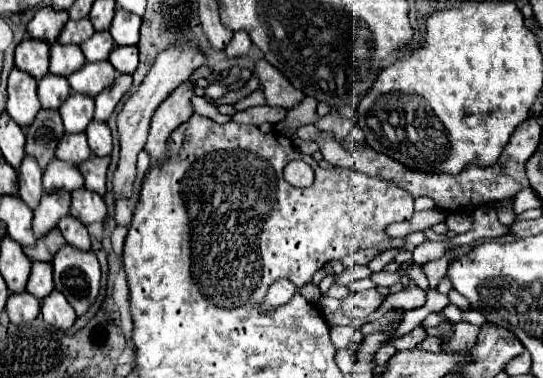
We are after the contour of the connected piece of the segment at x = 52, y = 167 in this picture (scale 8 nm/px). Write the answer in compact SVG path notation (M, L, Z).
M50 161L50 165L44 171L44 191L56 191L56 189L68 189L74 191L78 187L84 187L82 173L78 171L76 165L66 165L66 161Z

